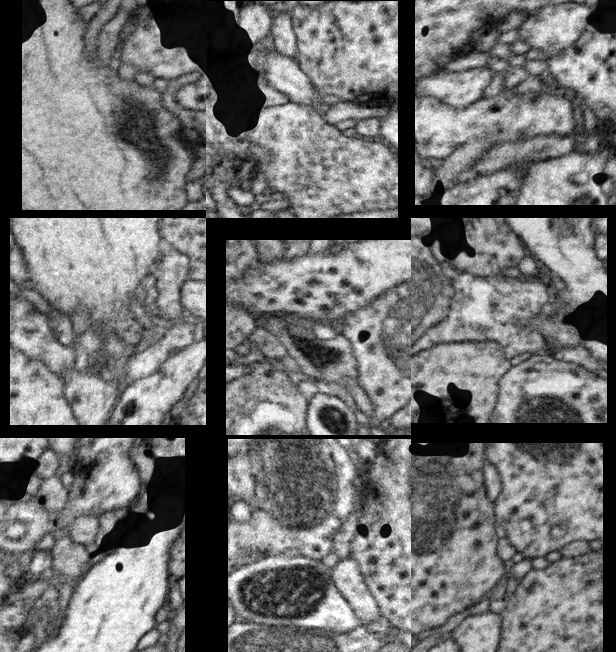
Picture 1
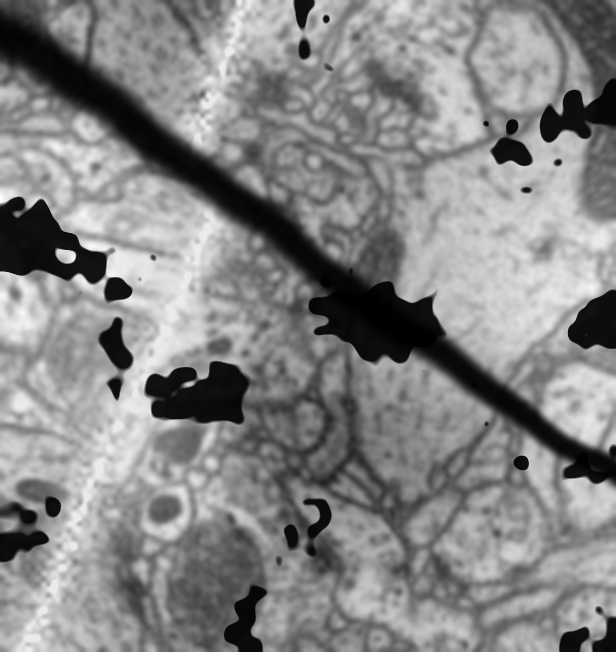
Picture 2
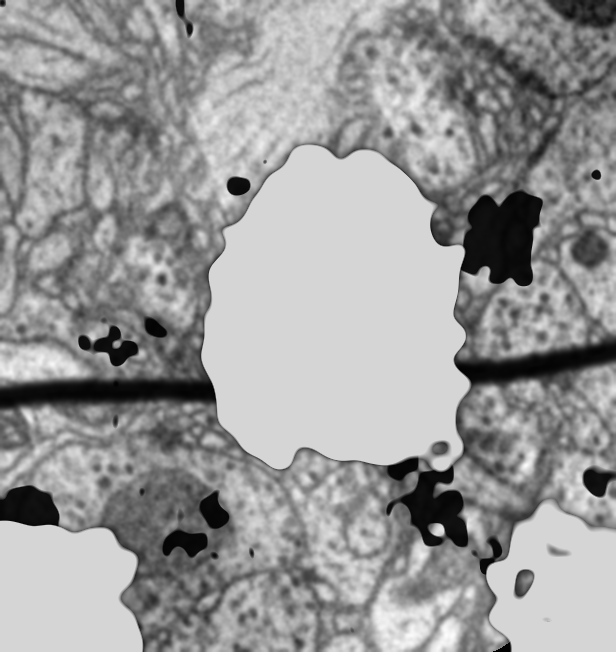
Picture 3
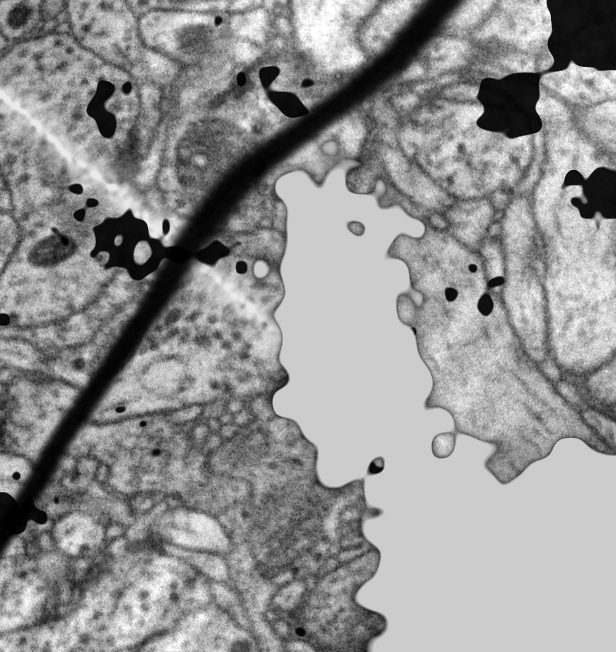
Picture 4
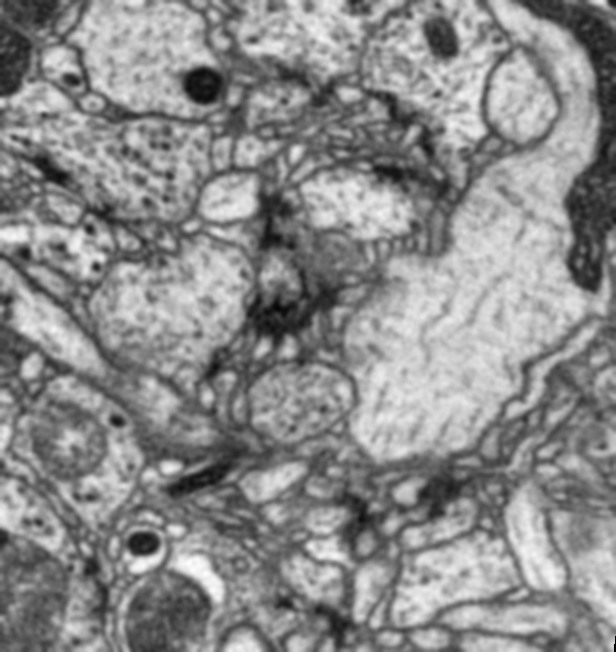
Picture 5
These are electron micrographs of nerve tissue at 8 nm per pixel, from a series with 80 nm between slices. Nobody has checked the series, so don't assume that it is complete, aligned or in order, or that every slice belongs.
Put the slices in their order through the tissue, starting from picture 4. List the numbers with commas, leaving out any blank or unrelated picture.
4, 2, 1, 5, 3

